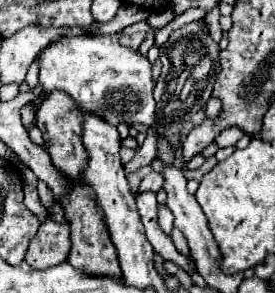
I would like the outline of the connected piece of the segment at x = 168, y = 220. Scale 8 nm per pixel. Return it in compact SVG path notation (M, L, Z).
M159 205L159 227L169 235L171 229L173 229L173 217L171 217L171 211L167 209L167 205Z

